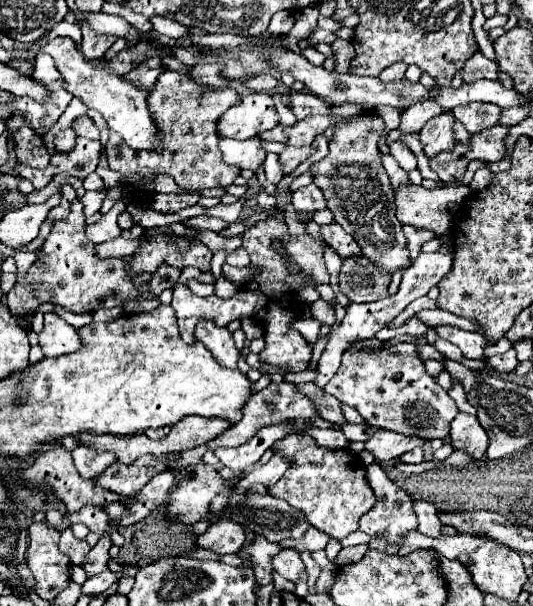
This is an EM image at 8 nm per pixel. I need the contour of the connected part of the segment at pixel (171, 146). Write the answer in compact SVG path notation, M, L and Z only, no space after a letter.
M165 71L159 75L155 87L147 95L147 105L151 111L153 121L159 129L159 141L161 145L149 151L139 151L127 147L119 139L107 141L107 161L109 167L123 177L141 175L143 179L155 179L159 173L171 175L175 183L189 185L189 187L225 187L235 181L235 177L241 175L241 167L227 165L221 159L221 151L217 147L217 135L215 135L215 121L229 109L241 95L235 89L213 89L209 95L201 95L205 91L205 85L195 83L187 75L181 75L177 71Z

